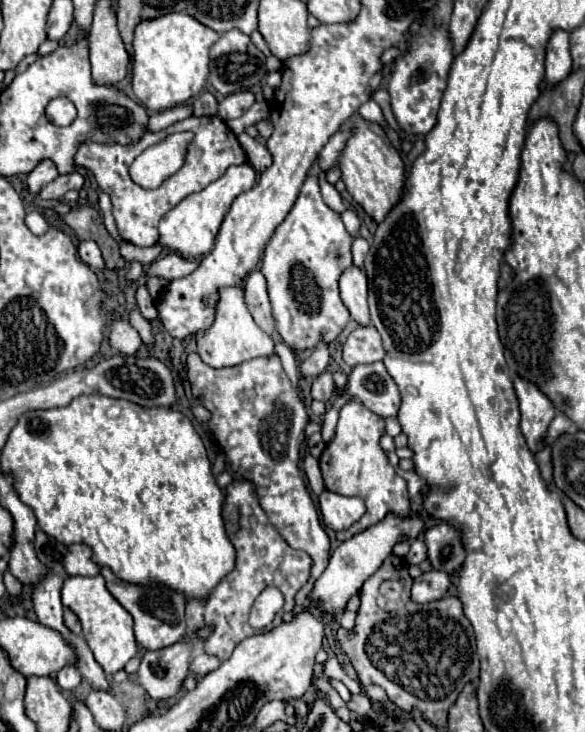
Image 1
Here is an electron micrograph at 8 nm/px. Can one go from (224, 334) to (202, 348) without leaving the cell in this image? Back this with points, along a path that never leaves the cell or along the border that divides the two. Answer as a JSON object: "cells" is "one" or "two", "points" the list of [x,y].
{"cells":"one","points":[[206,344]]}

